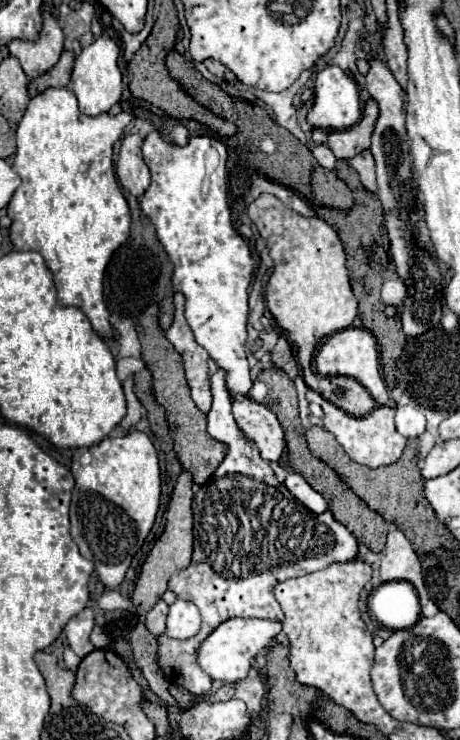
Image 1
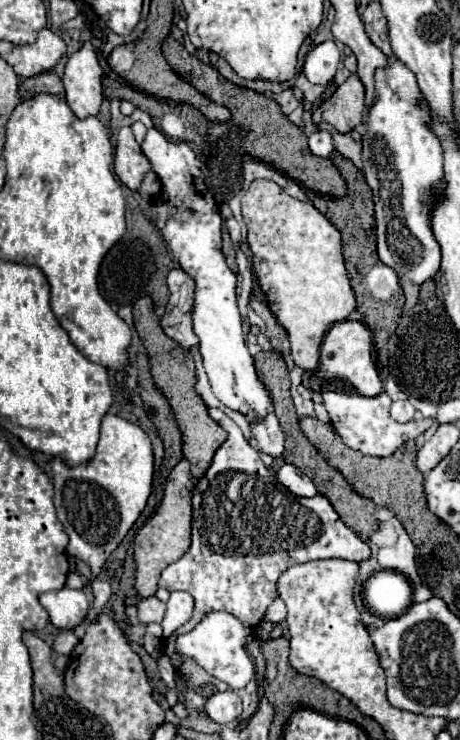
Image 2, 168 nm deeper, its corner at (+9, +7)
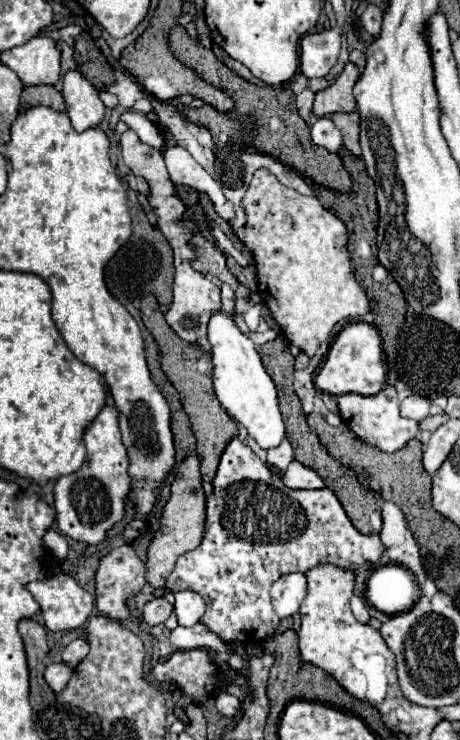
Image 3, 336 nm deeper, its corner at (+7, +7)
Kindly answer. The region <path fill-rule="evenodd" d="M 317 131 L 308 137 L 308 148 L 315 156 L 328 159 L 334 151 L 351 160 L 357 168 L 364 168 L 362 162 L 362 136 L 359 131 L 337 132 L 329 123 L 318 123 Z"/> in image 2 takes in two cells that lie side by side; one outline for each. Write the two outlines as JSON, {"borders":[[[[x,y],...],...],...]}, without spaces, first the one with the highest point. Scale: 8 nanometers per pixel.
{"borders":[[[[318,123],[317,131],[327,131],[332,136],[334,151],[339,152],[345,159],[351,160],[357,168],[364,168],[362,162],[362,136],[359,131],[348,133],[337,132],[337,129],[329,123]]],[[[316,131],[308,137],[308,148],[315,156],[328,159],[334,152],[332,136],[327,131]]]]}

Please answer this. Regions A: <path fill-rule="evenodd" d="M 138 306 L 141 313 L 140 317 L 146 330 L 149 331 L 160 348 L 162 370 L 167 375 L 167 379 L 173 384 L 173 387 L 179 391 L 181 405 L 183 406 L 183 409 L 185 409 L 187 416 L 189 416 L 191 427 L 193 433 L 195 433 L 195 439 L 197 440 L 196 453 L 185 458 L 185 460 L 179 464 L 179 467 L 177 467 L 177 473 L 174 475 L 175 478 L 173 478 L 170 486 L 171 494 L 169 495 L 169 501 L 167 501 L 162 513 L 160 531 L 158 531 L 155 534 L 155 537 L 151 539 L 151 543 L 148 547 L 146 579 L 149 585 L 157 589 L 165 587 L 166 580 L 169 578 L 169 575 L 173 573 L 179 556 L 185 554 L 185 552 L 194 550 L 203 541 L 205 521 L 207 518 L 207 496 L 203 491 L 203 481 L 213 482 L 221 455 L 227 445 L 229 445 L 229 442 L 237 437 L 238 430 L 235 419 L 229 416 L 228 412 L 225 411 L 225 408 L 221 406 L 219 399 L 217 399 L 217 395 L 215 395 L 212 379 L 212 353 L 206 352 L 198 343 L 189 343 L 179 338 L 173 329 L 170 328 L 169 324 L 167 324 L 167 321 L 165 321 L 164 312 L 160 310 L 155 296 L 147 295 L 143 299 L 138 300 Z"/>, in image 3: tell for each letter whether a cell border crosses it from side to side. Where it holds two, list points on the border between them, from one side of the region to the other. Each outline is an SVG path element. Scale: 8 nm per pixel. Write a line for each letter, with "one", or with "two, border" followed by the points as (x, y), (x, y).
A: two, border (196, 453), (200, 460), (200, 474), (204, 480)

